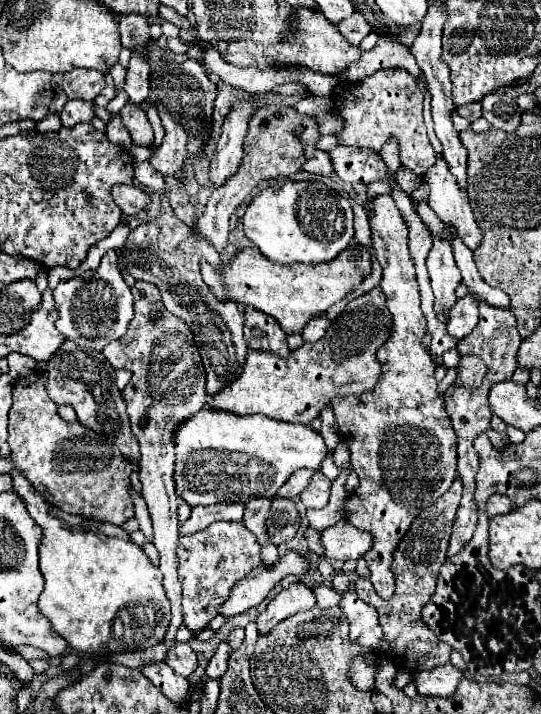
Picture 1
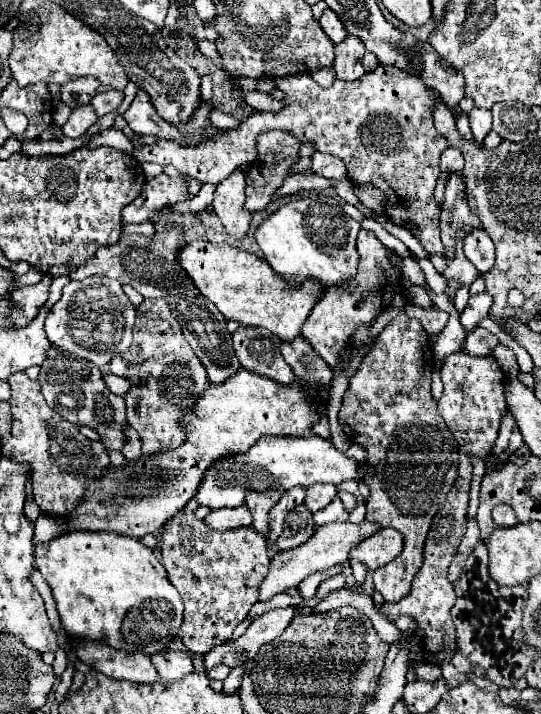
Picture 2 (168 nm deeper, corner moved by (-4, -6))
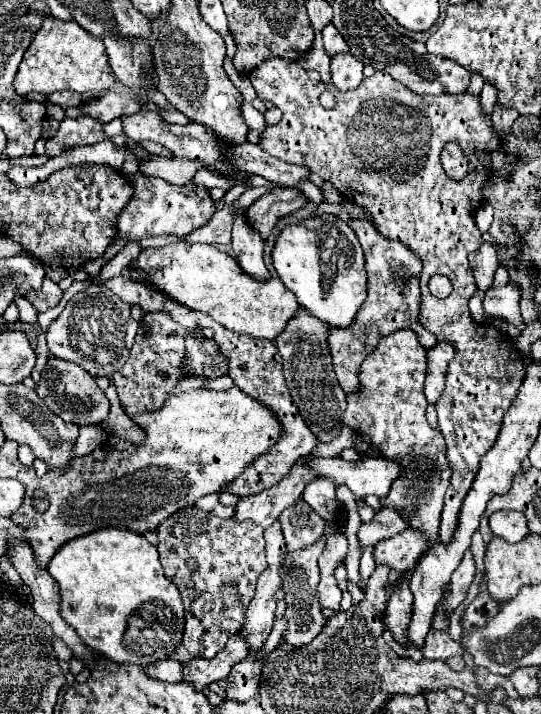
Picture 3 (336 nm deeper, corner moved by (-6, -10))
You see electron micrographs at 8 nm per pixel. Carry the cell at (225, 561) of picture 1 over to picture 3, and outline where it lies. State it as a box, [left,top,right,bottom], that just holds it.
[156,506,266,658]

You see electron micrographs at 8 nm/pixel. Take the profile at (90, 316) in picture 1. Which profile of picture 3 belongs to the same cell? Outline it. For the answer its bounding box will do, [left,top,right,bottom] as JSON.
[48,284,138,376]

